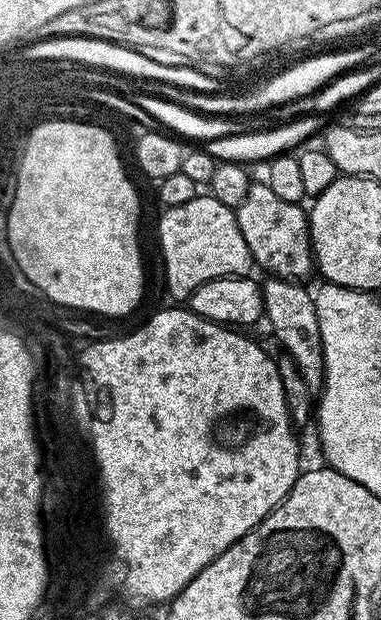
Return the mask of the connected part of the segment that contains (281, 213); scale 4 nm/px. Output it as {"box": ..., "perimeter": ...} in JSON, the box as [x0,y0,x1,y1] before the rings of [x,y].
{"box":[235,180,314,280],"perimeter":[[[257,180],[250,185],[243,204],[235,207],[235,213],[239,232],[243,232],[243,240],[247,240],[247,248],[260,269],[262,266],[270,275],[294,280],[305,280],[314,273],[313,242],[309,239],[309,215],[304,205],[279,200],[264,181]]]}

